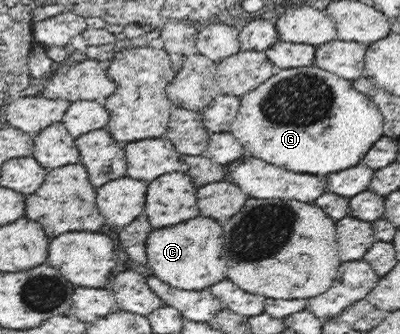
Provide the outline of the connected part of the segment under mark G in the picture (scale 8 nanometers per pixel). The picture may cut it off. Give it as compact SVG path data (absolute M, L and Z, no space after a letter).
M315 65L293 69L278 69L271 79L267 79L267 81L263 82L259 87L256 87L254 90L251 90L249 93L246 93L239 98L240 106L229 129L233 134L233 137L235 137L235 139L244 147L245 151L249 152L252 156L273 165L279 165L279 167L291 170L295 173L308 173L324 177L330 173L355 167L360 164L360 161L366 156L366 153L373 147L373 145L375 145L375 142L380 137L384 136L384 117L382 116L381 110L377 107L377 104L375 104L375 102L368 96L359 93L359 91L353 88L351 82Z

